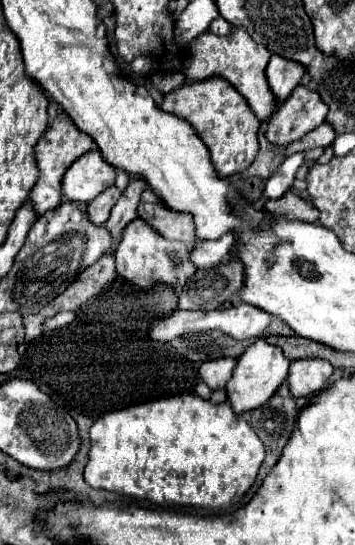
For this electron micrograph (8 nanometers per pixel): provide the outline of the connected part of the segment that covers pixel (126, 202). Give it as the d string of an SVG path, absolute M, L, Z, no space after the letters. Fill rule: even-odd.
M131 179L131 181L129 181L129 187L127 187L125 193L121 195L121 199L115 203L115 207L113 207L113 211L111 211L111 217L109 217L109 219L105 221L105 225L103 225L103 227L111 233L111 237L113 237L111 249L107 249L105 255L113 255L113 253L115 253L123 229L125 229L133 219L137 219L137 205L139 205L139 199L141 199L143 189L147 189L147 185L143 185L143 181Z

